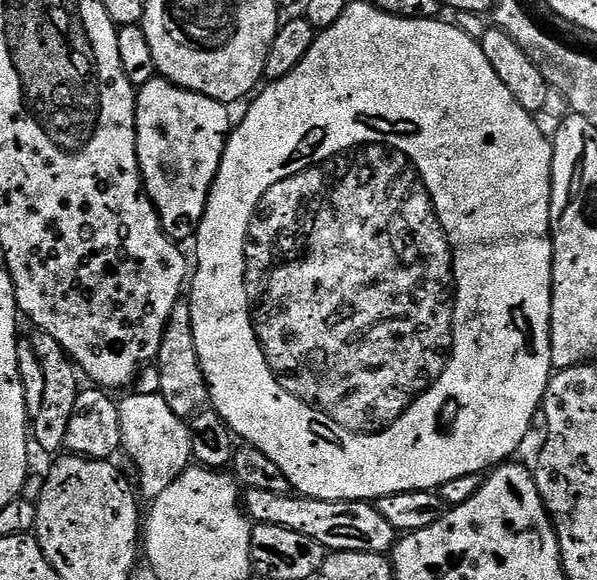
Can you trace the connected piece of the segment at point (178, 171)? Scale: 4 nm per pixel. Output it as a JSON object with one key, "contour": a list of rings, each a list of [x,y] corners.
{"contour":[[[164,78],[147,82],[137,92],[137,157],[141,183],[161,219],[163,230],[178,242],[192,241],[203,222],[209,191],[231,135],[230,109],[198,92],[189,92]]]}

